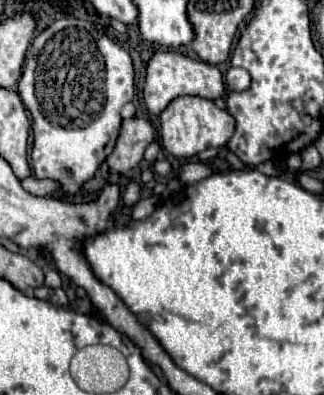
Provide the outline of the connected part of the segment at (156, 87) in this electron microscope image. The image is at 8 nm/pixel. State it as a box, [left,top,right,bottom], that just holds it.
[143,50,225,114]

